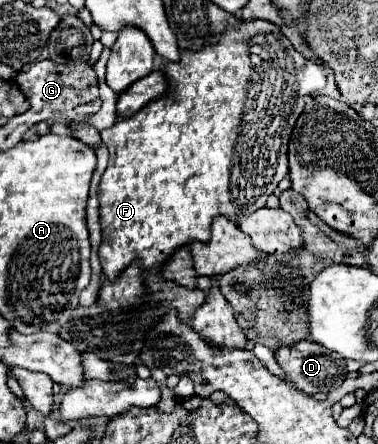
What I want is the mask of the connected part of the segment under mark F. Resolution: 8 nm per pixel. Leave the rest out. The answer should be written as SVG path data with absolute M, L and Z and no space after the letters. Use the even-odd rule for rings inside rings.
M242 21L240 25L228 27L224 35L220 37L218 45L204 47L202 51L182 51L182 57L178 63L168 63L164 61L162 67L164 75L168 75L168 95L148 103L144 109L140 109L136 115L130 119L118 121L114 127L102 131L102 141L106 143L110 151L110 163L108 169L104 171L98 187L98 199L100 199L100 225L102 225L102 243L98 249L98 257L102 263L102 271L108 281L118 279L118 275L134 261L140 259L142 269L160 269L176 249L190 245L194 241L204 241L208 243L210 239L210 225L214 217L228 217L234 225L240 221L240 217L250 215L250 211L260 209L266 205L268 197L276 191L278 183L288 175L288 139L292 135L292 127L296 125L296 119L304 111L304 97L312 95L318 89L324 89L326 85L326 73L324 69L316 63L300 55L292 43L280 33L280 29L268 21Z

